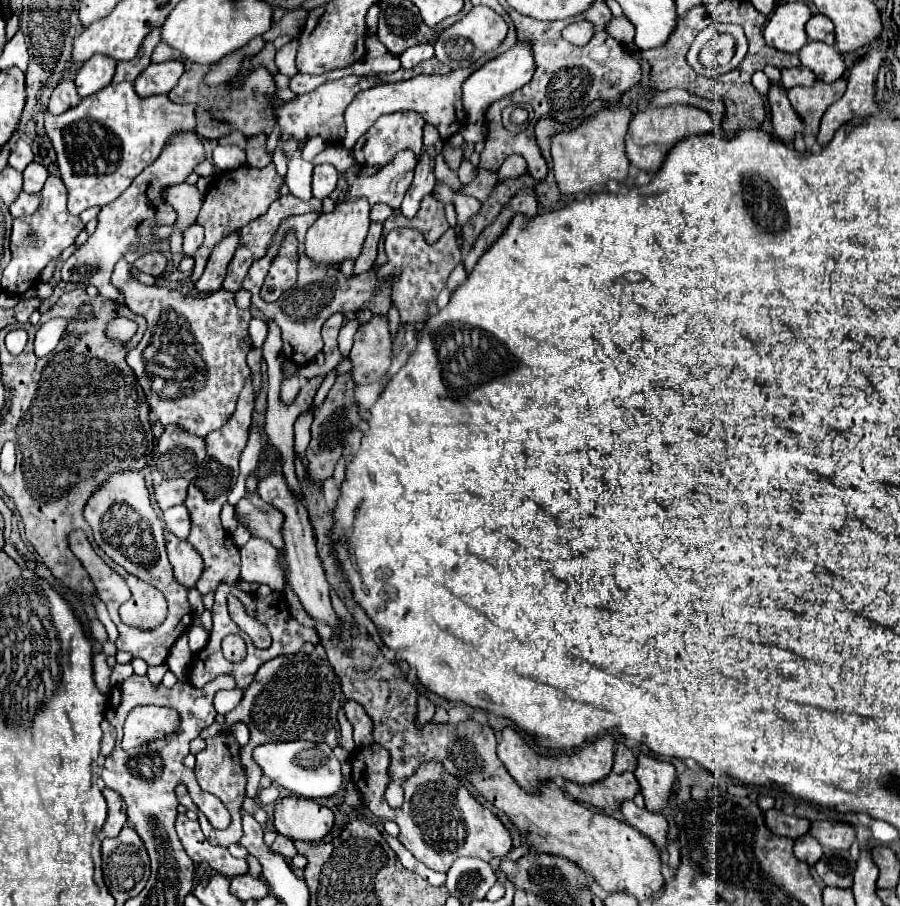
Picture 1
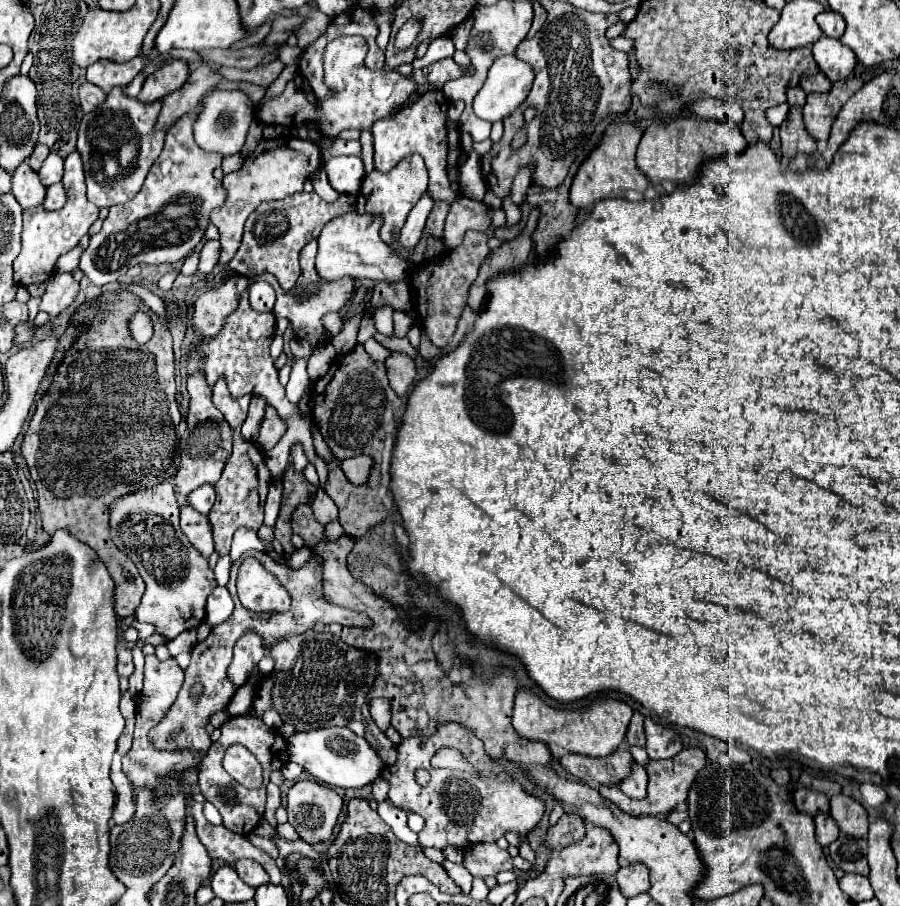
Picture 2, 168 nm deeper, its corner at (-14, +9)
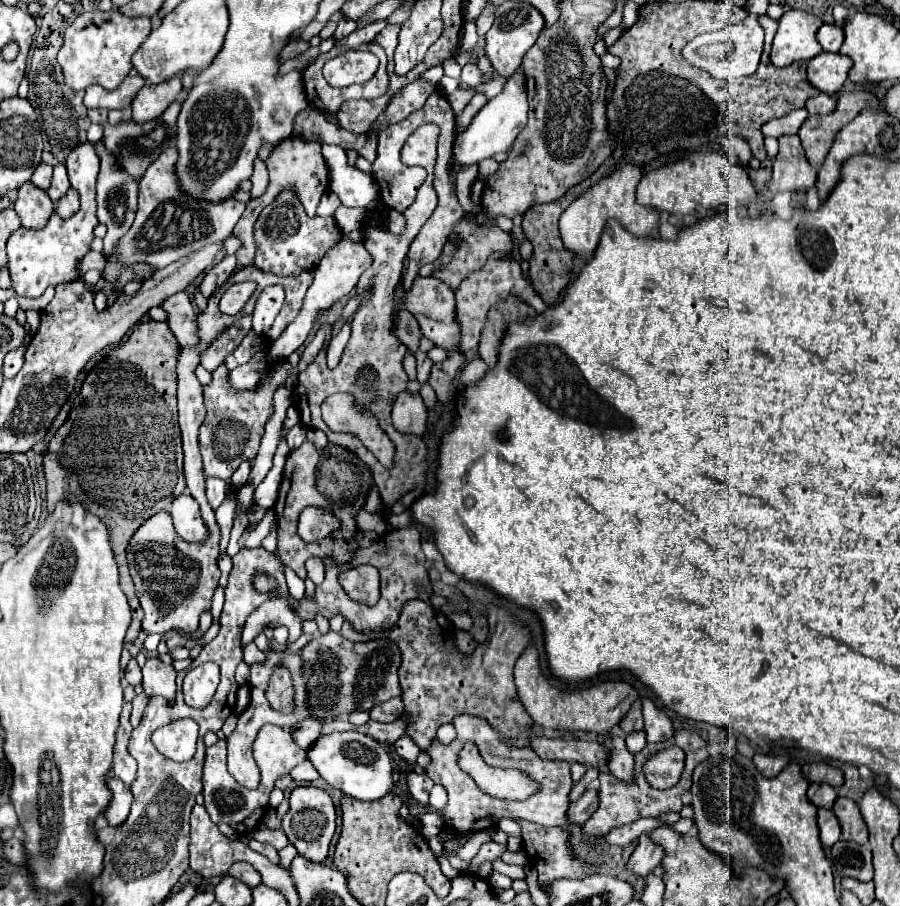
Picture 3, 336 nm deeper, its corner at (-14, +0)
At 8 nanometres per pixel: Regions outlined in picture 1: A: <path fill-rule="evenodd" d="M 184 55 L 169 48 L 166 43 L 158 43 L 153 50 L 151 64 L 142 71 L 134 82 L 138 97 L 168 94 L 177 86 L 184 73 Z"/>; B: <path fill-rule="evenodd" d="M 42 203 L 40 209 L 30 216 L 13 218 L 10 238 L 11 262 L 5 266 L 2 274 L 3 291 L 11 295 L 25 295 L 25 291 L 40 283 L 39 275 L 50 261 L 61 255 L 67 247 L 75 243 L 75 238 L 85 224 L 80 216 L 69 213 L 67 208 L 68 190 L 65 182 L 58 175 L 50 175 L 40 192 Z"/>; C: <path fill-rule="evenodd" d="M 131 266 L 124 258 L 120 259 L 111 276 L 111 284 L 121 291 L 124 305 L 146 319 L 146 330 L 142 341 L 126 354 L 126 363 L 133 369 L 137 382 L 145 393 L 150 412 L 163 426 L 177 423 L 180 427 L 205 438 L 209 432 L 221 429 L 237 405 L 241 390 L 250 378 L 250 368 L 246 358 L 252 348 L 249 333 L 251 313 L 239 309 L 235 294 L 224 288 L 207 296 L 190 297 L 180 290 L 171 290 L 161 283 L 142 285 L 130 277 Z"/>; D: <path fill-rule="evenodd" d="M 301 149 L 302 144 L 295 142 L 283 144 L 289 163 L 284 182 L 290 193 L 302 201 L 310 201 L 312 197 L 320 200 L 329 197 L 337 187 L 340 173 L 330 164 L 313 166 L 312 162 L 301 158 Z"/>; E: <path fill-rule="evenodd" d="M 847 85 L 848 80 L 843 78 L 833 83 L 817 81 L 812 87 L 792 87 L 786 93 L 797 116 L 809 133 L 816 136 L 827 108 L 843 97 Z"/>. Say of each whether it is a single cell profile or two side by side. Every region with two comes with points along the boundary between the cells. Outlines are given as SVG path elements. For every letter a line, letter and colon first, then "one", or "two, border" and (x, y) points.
A: two, border (151, 62), (163, 62), (171, 59), (182, 62)
B: one
C: one
D: two, border (314, 166), (311, 174), (311, 194), (313, 196)
E: one

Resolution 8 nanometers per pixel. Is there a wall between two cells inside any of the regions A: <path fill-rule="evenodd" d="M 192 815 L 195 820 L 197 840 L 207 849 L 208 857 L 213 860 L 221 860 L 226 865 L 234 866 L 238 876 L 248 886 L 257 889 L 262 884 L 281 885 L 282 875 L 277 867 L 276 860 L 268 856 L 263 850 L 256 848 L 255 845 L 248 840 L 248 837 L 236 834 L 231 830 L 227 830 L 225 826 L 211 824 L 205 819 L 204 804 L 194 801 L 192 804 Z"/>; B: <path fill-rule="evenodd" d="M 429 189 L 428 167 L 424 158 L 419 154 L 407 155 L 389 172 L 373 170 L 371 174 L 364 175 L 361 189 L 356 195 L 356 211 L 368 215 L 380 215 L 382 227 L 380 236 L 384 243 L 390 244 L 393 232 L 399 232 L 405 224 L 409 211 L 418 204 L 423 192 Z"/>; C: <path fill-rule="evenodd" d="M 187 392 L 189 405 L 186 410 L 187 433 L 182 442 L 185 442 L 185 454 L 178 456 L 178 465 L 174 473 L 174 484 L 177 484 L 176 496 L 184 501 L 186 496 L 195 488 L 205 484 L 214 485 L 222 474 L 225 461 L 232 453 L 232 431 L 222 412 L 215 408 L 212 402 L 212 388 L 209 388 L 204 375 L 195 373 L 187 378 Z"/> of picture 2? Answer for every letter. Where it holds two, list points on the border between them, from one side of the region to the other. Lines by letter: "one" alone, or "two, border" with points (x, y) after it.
A: two, border (234, 865), (242, 858), (254, 859), (266, 871), (270, 882)
B: one
C: one

